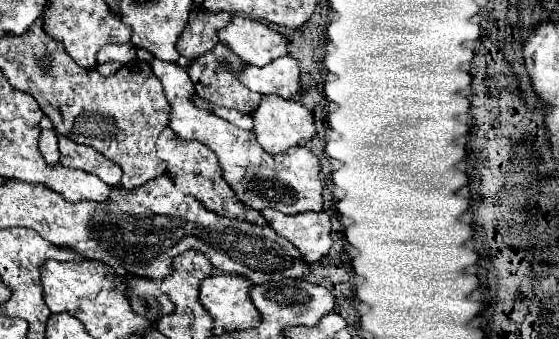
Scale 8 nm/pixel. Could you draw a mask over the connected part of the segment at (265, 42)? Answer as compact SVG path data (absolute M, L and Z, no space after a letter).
M233 17L233 21L219 31L219 39L247 65L255 67L263 67L269 61L287 55L285 37L255 19Z

